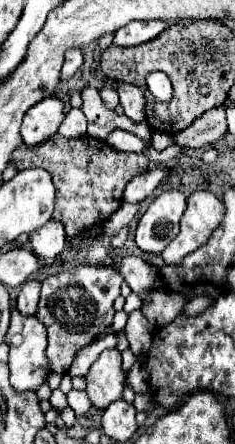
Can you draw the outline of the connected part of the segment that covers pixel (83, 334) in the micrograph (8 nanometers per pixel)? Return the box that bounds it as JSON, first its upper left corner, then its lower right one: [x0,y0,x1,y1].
[35,267,123,375]

